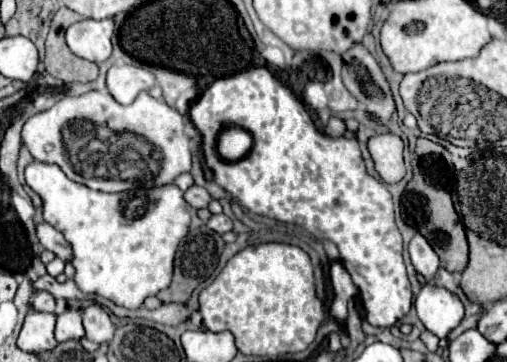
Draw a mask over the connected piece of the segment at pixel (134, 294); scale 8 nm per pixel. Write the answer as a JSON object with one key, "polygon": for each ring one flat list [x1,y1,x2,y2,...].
{"polygon":[[33,162,33,164,27,166,27,170,25,170,25,180,27,180,27,184,29,184,29,186,43,198,43,218,45,218,45,222,51,224,53,228,57,228,57,230,65,236,65,240,71,244,71,248,73,248,73,262,71,262,71,264,75,266,75,282,77,282,77,286,79,286,81,292,85,292,85,294,97,294,97,296,101,296,101,298,107,298,107,300,115,302,117,306,125,306,125,308,135,310,135,308,141,308,141,306,143,306,143,302,145,302,147,296,155,296,159,290,165,290,165,288,171,284,175,252,177,252,179,242,187,236,189,224,191,224,191,208,187,206,187,202,183,200,183,192,181,192,175,184,169,184,169,186,161,186,161,188,149,190,149,192,147,192,147,210,145,210,145,214,143,214,141,218,127,218,127,216,123,214,123,208,121,208,121,194,95,192,95,190,91,190,91,188,83,186,83,184,77,184,77,182,69,180,69,178,61,172,61,168,55,166,55,164]]}

